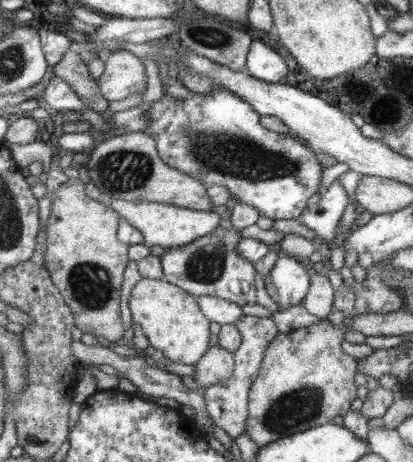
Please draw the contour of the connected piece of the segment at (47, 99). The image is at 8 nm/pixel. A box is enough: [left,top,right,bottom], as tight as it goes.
[41,75,86,114]

